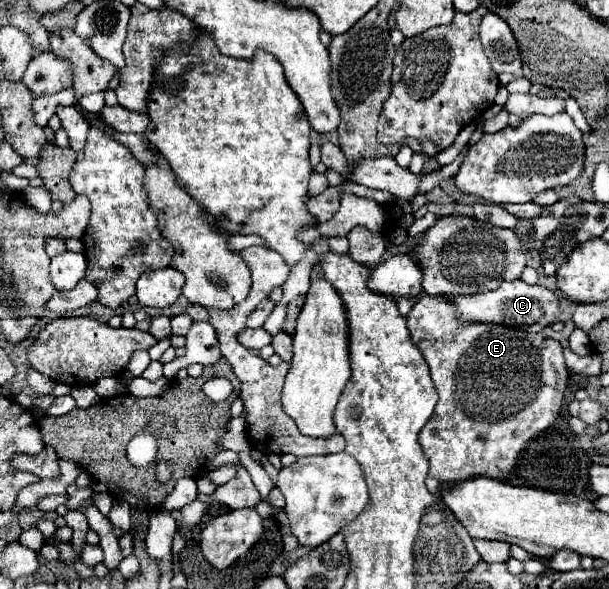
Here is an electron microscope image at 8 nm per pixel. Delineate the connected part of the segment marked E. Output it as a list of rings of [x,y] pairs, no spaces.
[[[425,293],[417,297],[413,311],[409,311],[407,329],[413,343],[423,353],[439,393],[433,417],[419,433],[419,443],[429,461],[429,477],[437,479],[441,485],[461,483],[479,475],[505,479],[505,475],[515,471],[527,443],[551,427],[559,417],[567,387],[567,367],[561,343],[543,333],[525,333],[495,323],[465,325],[457,319],[457,309],[449,303],[449,297]]]

